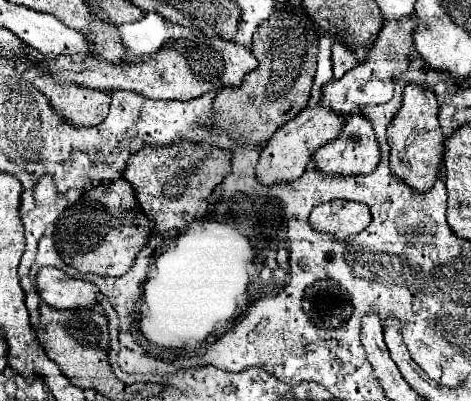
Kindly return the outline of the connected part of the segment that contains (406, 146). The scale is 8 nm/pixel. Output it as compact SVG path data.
M407 84L403 92L403 104L395 114L395 120L391 120L391 124L387 126L387 142L391 146L389 170L391 174L395 174L395 178L407 182L407 186L419 192L431 190L443 164L445 136L441 134L437 114L439 104L435 100L435 94L417 84Z

